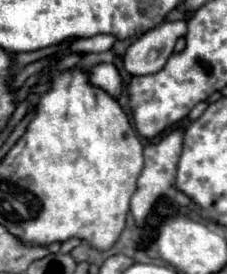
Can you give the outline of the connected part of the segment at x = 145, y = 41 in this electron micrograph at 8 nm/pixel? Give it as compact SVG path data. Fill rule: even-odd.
M185 20L163 22L157 28L145 32L137 38L123 56L123 68L131 76L145 76L159 72L167 58L173 54L177 38L185 36L187 24Z

